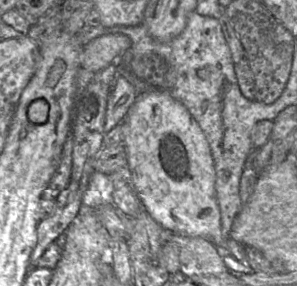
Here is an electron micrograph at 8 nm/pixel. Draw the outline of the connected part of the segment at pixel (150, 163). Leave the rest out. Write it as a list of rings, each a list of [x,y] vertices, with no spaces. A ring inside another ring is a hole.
[[[149,89],[139,93],[123,124],[123,144],[127,164],[144,210],[165,230],[186,237],[201,237],[215,246],[222,244],[229,254],[246,263],[243,245],[234,239],[224,239],[220,211],[216,200],[216,173],[210,145],[205,134],[189,110],[165,90]]]

